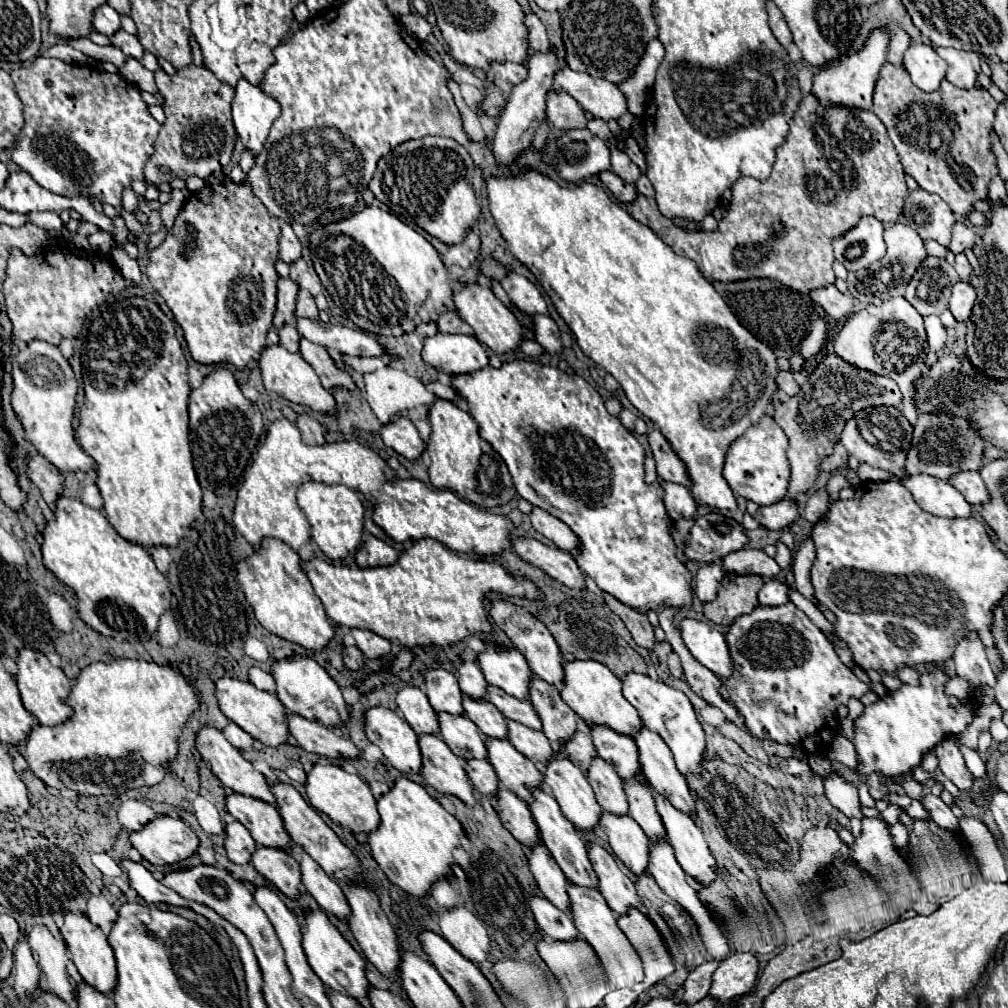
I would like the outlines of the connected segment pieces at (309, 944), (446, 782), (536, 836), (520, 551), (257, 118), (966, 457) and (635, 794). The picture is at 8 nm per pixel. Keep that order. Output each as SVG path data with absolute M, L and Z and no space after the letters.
M314 910L306 914L306 926L302 928L302 944L308 958L310 968L316 972L316 976L330 988L340 994L346 994L350 998L364 998L370 992L370 982L366 978L366 964L360 958L360 954L342 938L342 934L336 930L336 926L328 920L328 916L322 910Z
M424 734L420 736L422 750L422 776L430 786L442 794L456 796L466 808L476 804L474 786L462 766L462 760L452 754L440 736Z
M500 790L498 794L498 816L520 844L524 844L526 848L540 844L540 832L536 828L536 822L532 820L528 804L510 790Z
M516 538L516 544L512 544L512 550L526 562L542 568L548 576L562 582L564 586L572 590L586 590L584 574L580 572L578 564L574 562L570 552L548 548L540 544L534 538Z
M240 80L232 102L232 122L246 150L250 150L254 156L262 152L268 132L278 116L280 106L276 100L266 96L260 86L252 86L246 80Z
M920 414L914 424L912 448L908 452L906 468L908 474L930 474L942 480L948 480L966 470L982 470L986 444L978 430L966 418L950 418L946 414Z
M632 780L626 782L626 796L630 804L630 816L640 824L644 834L650 838L650 842L666 840L666 828L664 822L656 810L654 798L650 788L644 784L644 780Z

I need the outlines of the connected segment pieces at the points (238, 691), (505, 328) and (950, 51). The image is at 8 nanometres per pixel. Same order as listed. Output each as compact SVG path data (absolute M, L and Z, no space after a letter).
M222 678L216 682L216 698L218 698L220 710L258 742L266 746L280 746L288 742L290 734L288 734L288 722L286 722L286 708L278 700L278 696L262 692L250 682Z
M468 284L466 288L462 288L460 292L454 294L454 304L456 304L460 318L466 320L474 328L478 342L490 346L498 354L510 354L520 348L522 326L516 320L516 316L492 294L490 288L486 288L486 286L482 288L480 284Z
M940 48L936 52L948 64L948 74L946 74L948 82L966 90L974 88L976 78L980 74L980 58L976 52L964 52L956 48Z

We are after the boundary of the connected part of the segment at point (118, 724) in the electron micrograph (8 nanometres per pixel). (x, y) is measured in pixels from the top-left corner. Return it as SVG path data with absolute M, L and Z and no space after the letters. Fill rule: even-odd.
M118 658L114 662L94 662L78 676L68 704L74 708L74 716L60 726L36 724L26 740L24 758L30 770L54 790L72 788L82 796L112 796L126 790L158 784L170 762L178 754L178 736L190 714L200 708L200 692L196 684L182 672L182 664L154 664L146 660Z

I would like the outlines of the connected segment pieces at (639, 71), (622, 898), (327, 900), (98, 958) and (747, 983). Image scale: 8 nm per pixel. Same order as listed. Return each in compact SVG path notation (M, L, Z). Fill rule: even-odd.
M652 38L644 52L644 60L640 60L640 68L636 68L636 76L620 84L620 90L626 96L628 112L632 116L644 114L644 106L652 96L652 84L656 78L656 70L664 58L664 52L664 44L658 38Z
M590 844L588 856L590 856L594 870L598 874L598 880L600 880L598 890L602 892L602 896L606 898L608 906L614 912L618 912L622 916L622 914L628 914L628 910L632 910L632 908L640 910L644 906L632 880L626 874L622 874L622 870L618 868L612 854L608 854L598 844Z
M302 854L300 870L302 870L302 884L304 884L306 892L310 892L314 896L318 906L324 912L334 914L340 920L348 920L350 906L348 906L348 900L346 900L342 888L332 878L328 878L326 872L308 854Z
M68 912L64 916L64 926L60 930L62 930L64 938L66 938L70 958L76 964L78 972L82 974L84 982L90 984L92 988L96 988L102 994L112 994L114 988L116 988L116 976L118 976L118 972L116 972L116 958L114 958L112 946L108 944L106 934L98 926L94 926L86 916L72 914L72 912Z
M732 954L712 974L708 994L722 1004L730 1004L754 988L756 974L758 960L754 954Z

